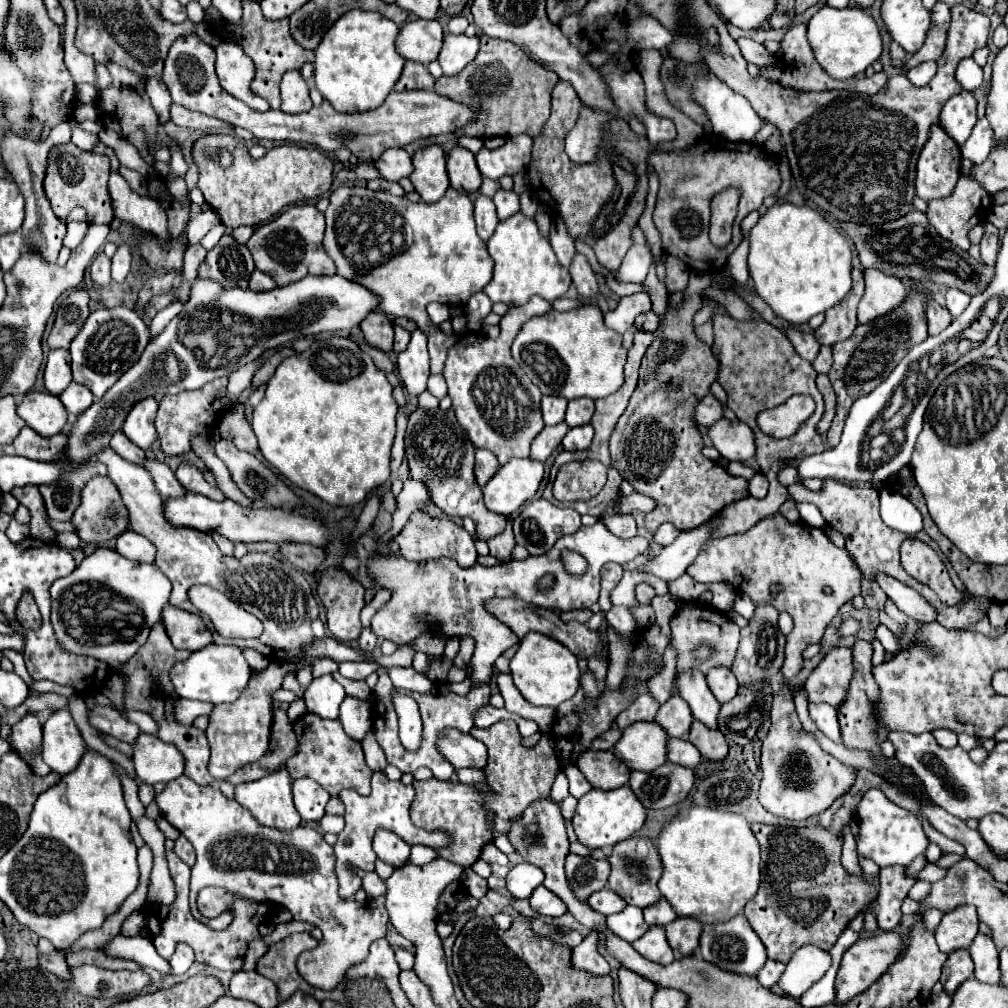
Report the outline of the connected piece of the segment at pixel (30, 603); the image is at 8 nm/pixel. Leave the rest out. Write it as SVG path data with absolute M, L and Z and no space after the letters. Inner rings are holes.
M28 592L22 596L18 608L16 608L16 618L20 620L20 624L24 624L26 628L38 628L40 626L40 612L36 602L32 600L32 596L28 596Z

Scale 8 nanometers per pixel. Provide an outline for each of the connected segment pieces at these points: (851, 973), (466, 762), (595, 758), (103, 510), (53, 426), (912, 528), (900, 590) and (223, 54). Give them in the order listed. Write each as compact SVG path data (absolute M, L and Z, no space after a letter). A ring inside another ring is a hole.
M882 932L882 934L872 934L868 938L858 940L854 946L850 946L846 950L846 954L842 956L842 964L838 968L838 976L836 976L836 990L838 990L838 998L836 1002L844 1002L854 998L856 994L864 992L870 984L874 984L886 970L888 966L900 956L900 952L906 946L906 936L896 934L896 932Z
M450 730L446 736L442 736L438 748L456 770L460 768L482 770L488 760L488 752L484 744L480 744L480 740L472 738L470 734L460 734L456 730Z
M586 750L576 766L580 772L586 776L586 780L600 790L614 790L620 788L628 782L630 770L628 766L618 760L610 750L600 752L600 750Z
M94 476L86 482L86 486L80 492L80 504L70 522L76 528L80 540L88 544L104 544L130 530L130 514L122 502L118 488L112 480L108 480L108 476Z
M28 392L18 404L18 414L40 436L54 436L66 424L66 408L58 396L48 392Z
M886 486L880 492L880 514L882 520L900 532L916 534L922 530L922 516L918 508L898 492L888 490Z
M878 572L874 578L876 578L876 584L888 594L888 598L907 616L920 619L922 624L936 620L935 608L916 590L894 578L890 578L884 572Z
M224 40L216 48L216 54L216 74L220 78L222 88L258 112L270 110L270 104L264 98L254 96L250 90L250 82L254 78L256 68L252 60L244 54L244 50L234 40Z

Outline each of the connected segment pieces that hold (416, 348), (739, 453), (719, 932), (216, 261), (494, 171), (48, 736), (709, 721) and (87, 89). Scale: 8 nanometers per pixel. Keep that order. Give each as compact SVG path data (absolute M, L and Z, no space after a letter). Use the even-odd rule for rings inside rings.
M416 328L411 333L408 348L397 355L396 370L408 390L408 394L418 396L426 390L426 380L430 376L430 357L426 350L426 334Z
M720 418L716 424L708 426L708 436L714 448L726 460L746 462L754 456L754 432L742 420Z
M742 914L734 916L732 920L724 922L724 924L704 926L704 932L700 938L700 952L706 962L710 962L726 972L744 974L744 976L756 976L768 960L762 940L758 938L758 934L752 930L752 926L748 924L748 920Z
M230 234L218 242L218 256L206 256L198 270L198 278L218 280L224 288L238 286L242 290L248 288L248 280L254 272L252 256L246 244L238 244Z
M514 136L508 138L502 148L488 150L482 148L476 154L478 170L482 176L490 180L500 180L502 176L514 176L528 166L528 152L532 150L532 138L530 136Z
M66 708L54 712L44 724L42 740L44 762L52 768L52 772L66 776L80 764L84 752L86 742L82 740L70 712Z
M696 670L682 672L676 676L676 686L680 690L680 696L692 708L694 720L706 724L710 730L716 730L718 728L720 702L710 692L704 674L696 672Z
M80 84L76 86L76 94L78 94L78 100L80 102L94 102L96 100L96 88L92 88L92 84Z

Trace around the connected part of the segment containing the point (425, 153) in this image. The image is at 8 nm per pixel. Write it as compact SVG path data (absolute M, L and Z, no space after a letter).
M428 146L420 148L414 156L414 172L410 174L410 180L420 194L422 202L438 202L444 192L448 190L448 174L446 174L446 156L440 146Z

